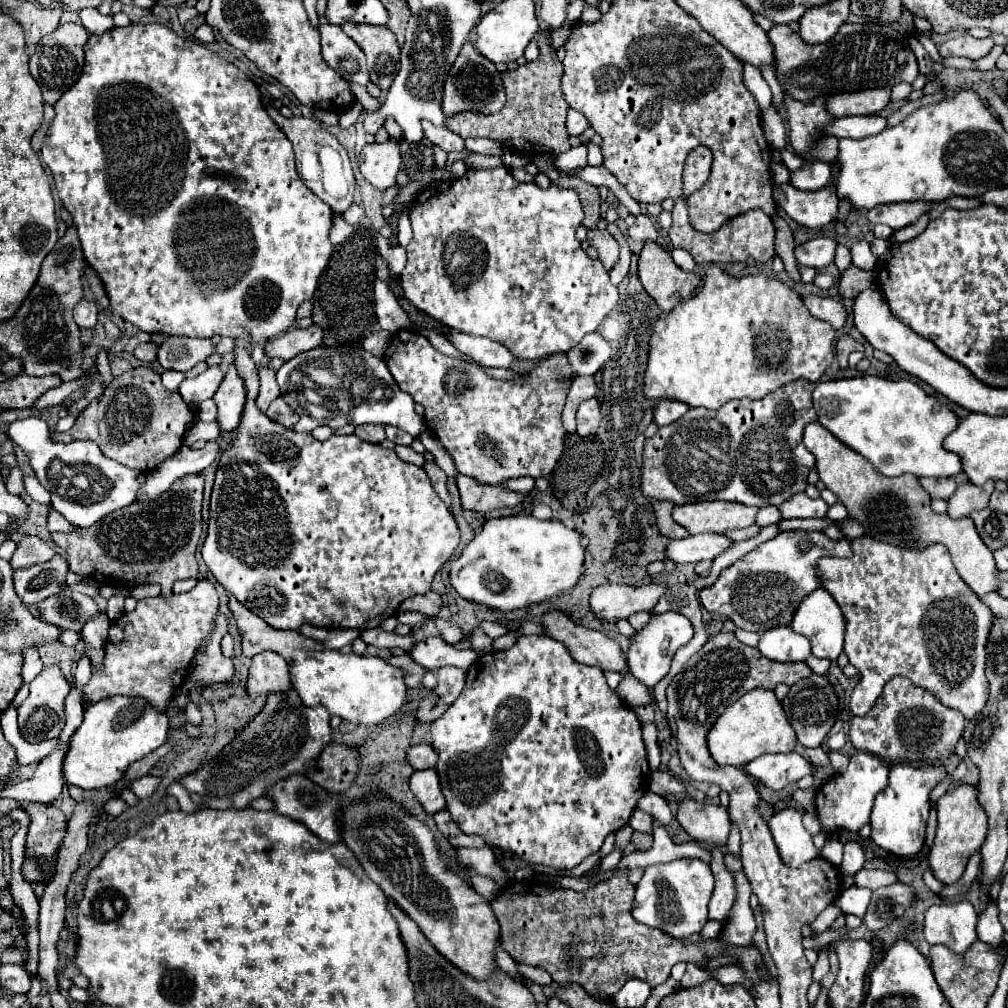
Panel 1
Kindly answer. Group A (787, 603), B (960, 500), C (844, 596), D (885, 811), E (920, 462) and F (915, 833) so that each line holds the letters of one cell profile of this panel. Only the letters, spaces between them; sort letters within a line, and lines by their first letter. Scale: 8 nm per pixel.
A
B
C
D F
E

